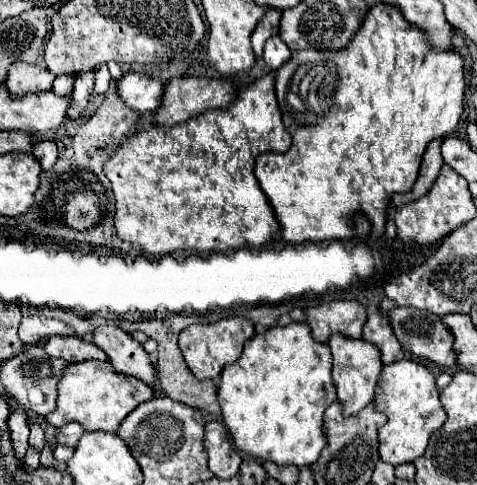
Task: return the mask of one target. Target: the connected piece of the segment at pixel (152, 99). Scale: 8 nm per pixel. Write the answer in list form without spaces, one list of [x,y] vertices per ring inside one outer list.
[[[127,73],[117,81],[121,99],[137,111],[155,111],[163,99],[165,81],[153,77],[141,77],[139,73]]]

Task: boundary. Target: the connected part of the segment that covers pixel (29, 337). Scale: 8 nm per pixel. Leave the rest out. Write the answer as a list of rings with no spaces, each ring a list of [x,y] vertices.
[[[23,317],[19,325],[19,337],[25,345],[39,345],[41,341],[53,337],[53,335],[71,335],[75,337],[77,333],[73,327],[57,321],[57,319],[47,319],[47,317]]]

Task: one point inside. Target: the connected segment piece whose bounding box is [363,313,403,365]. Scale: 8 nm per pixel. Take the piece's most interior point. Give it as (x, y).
(377, 330)

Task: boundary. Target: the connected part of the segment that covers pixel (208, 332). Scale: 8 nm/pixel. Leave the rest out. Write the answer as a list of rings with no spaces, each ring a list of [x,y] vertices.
[[[229,317],[213,323],[213,325],[191,325],[187,329],[183,329],[179,333],[179,349],[191,369],[191,373],[197,379],[211,379],[211,381],[219,381],[221,371],[225,365],[235,363],[241,357],[243,345],[247,341],[244,333],[244,327],[249,323],[249,320],[242,317]]]

